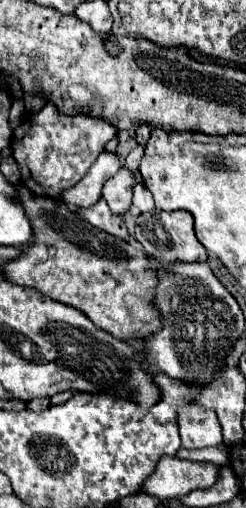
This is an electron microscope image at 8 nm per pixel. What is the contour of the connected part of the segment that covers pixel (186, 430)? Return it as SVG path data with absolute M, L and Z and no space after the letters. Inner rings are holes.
M188 403L178 411L178 427L184 449L214 447L222 443L222 429L214 409Z

